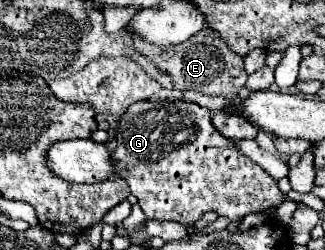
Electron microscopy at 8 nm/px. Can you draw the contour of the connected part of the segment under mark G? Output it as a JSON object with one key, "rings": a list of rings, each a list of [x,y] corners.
{"rings":[[[141,100],[131,104],[117,122],[117,136],[111,158],[117,164],[117,174],[129,184],[131,194],[137,196],[147,220],[173,220],[183,226],[195,226],[195,222],[205,212],[215,212],[217,216],[235,222],[247,214],[277,208],[287,200],[287,194],[279,190],[275,178],[271,178],[259,164],[241,154],[233,140],[221,136],[213,128],[209,108],[193,102]]]}

